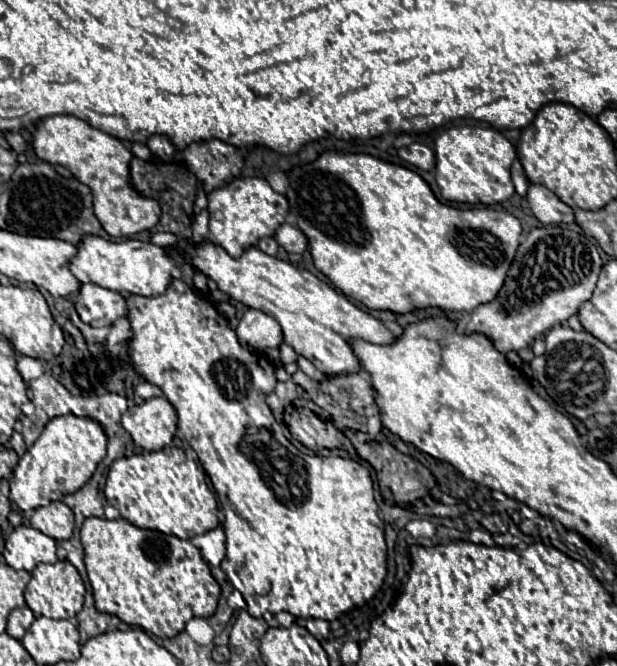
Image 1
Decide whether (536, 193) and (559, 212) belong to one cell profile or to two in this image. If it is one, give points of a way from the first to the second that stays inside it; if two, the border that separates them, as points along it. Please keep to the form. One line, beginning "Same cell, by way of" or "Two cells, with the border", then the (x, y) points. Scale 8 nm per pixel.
Same cell, by way of (554, 214)

